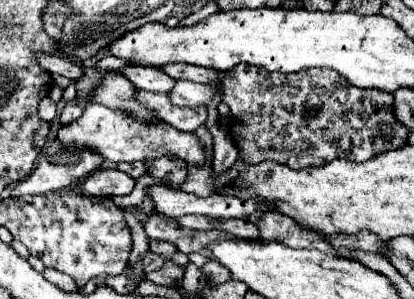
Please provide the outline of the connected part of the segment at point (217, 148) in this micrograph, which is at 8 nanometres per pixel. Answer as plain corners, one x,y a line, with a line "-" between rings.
214,98
208,104
206,128
210,130
210,134
214,138
214,168
216,168
216,172
224,172
224,170
228,170
228,166
232,166
236,162
238,152
236,152
232,138
228,134
220,132
220,128
218,128
218,110
216,110
218,104
220,104
220,98

